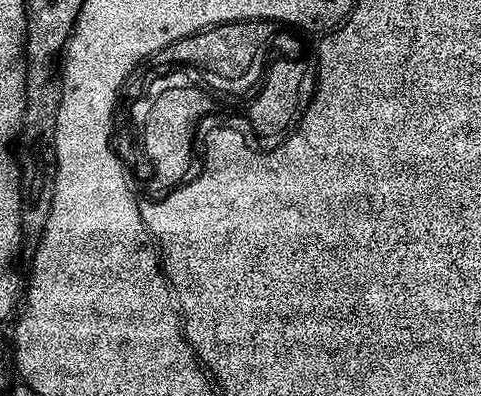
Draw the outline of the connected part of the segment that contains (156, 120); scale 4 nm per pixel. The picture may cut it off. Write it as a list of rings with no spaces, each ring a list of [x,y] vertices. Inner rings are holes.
[[[175,72],[174,75],[153,77],[151,81],[147,82],[145,89],[146,92],[143,93],[142,97],[148,101],[148,105],[142,119],[142,147],[150,163],[150,173],[158,177],[156,183],[158,185],[168,185],[168,183],[176,181],[178,177],[182,177],[186,167],[188,167],[188,159],[196,157],[192,143],[192,128],[190,127],[188,109],[204,107],[206,101],[201,100],[202,89],[189,73]]]

